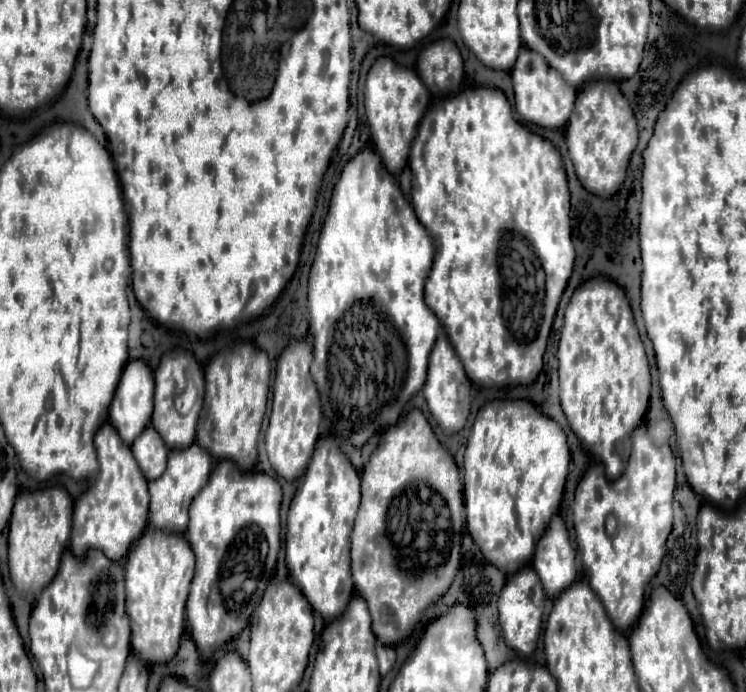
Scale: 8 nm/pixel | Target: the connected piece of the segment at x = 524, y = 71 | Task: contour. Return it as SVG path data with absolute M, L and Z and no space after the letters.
M523 47L515 67L511 69L511 77L515 89L515 109L521 119L541 127L565 127L569 113L573 111L577 89L569 85L553 67L549 67L549 63L539 53Z

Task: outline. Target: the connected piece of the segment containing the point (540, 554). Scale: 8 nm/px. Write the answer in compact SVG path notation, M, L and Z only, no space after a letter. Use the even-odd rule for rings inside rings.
M553 515L547 531L537 543L531 565L537 571L545 593L551 597L559 595L577 579L579 569L575 563L575 549L559 515Z

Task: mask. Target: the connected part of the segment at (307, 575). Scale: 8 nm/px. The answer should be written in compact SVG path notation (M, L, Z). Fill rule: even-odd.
M333 437L317 441L301 477L287 517L287 567L311 607L329 623L337 619L353 595L349 535L359 511L359 473Z

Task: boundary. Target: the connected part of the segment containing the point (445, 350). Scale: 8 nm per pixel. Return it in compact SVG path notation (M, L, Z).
M439 335L435 341L435 347L429 355L429 367L427 367L427 379L423 385L423 395L427 401L427 407L431 411L431 415L435 417L435 421L441 425L441 429L445 433L455 433L459 429L463 429L465 419L469 415L469 379L465 377L465 371L461 369L461 361L453 349L453 345L449 343L447 335Z

